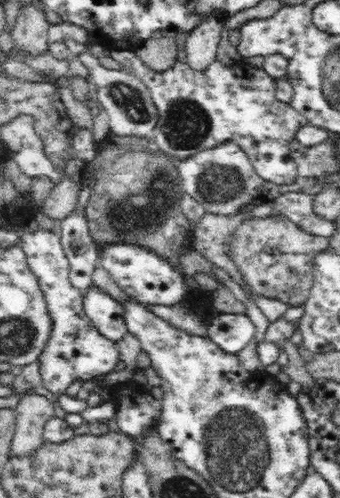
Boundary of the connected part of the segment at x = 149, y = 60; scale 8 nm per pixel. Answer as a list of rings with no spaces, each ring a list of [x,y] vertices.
[[[163,36],[147,40],[136,51],[145,64],[156,71],[162,71],[176,63],[179,54],[179,40],[176,37]]]

